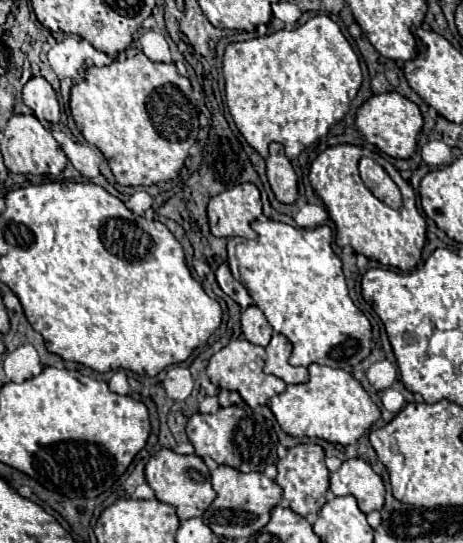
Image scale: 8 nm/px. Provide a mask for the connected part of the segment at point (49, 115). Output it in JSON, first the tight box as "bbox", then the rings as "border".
{"bbox":[22,77,60,125],"border":[[[32,77],[24,85],[22,93],[24,93],[24,103],[34,111],[34,115],[42,123],[50,125],[50,123],[56,123],[60,119],[60,105],[58,105],[56,93],[46,79]]]}

